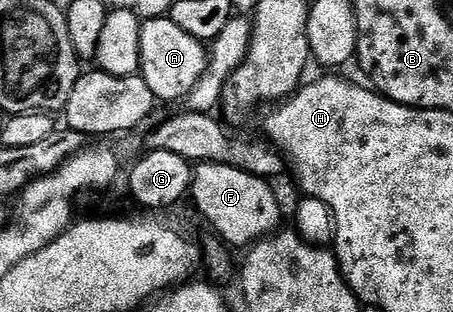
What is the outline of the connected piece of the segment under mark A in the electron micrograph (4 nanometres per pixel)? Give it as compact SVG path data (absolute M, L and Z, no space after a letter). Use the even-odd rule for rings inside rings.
M171 17L164 19L145 18L140 24L142 49L140 50L139 75L150 85L150 93L161 104L187 100L188 94L198 85L202 73L208 68L209 48L190 33L178 29Z

